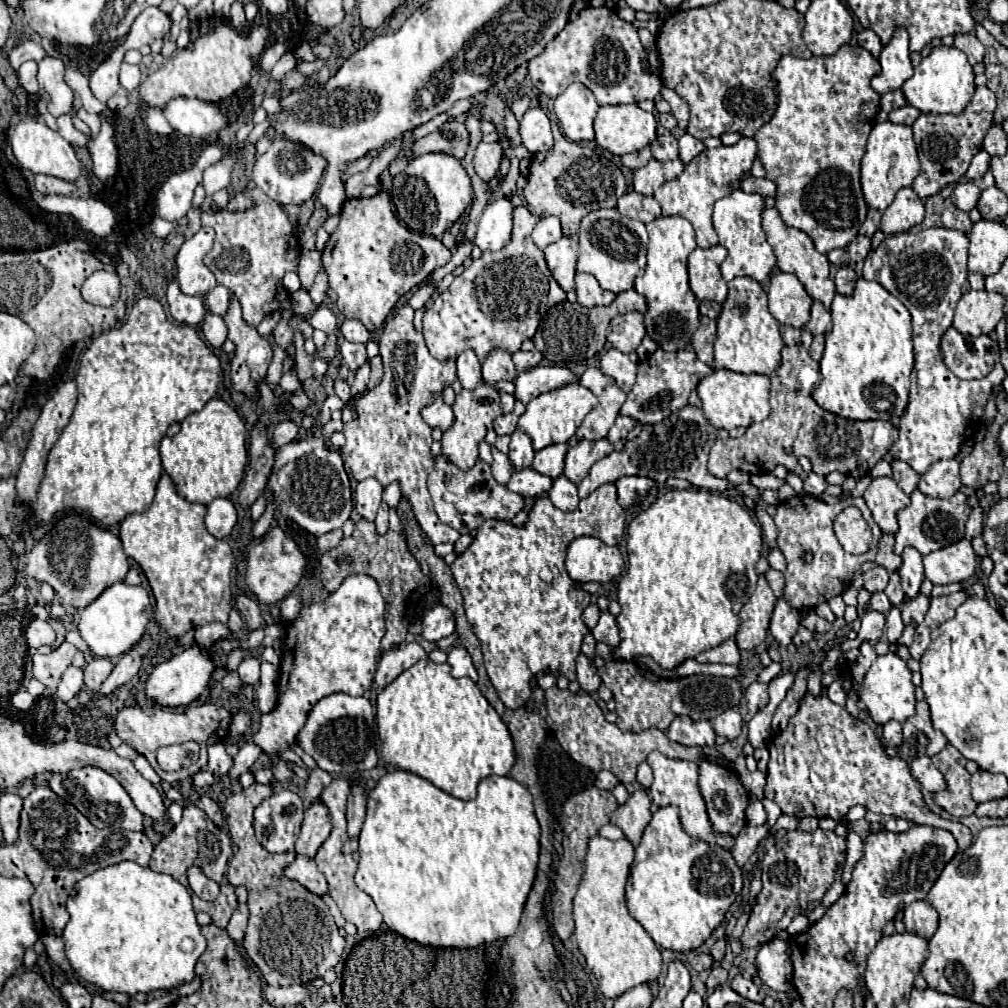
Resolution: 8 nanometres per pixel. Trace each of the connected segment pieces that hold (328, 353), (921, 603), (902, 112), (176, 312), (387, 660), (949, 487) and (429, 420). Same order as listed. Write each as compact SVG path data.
M329 335L327 337L327 343L325 343L325 349L319 351L319 353L315 353L315 357L325 357L327 361L333 361L335 353L337 353L337 337L335 335Z
M919 595L913 601L905 601L903 607L901 607L901 615L903 615L905 625L913 625L913 627L919 625L923 621L928 608L929 597L925 597L925 595Z
M905 105L901 109L895 109L889 113L889 121L891 123L901 123L901 125L913 125L913 121L921 115L919 109L911 107L911 105Z
M167 273L165 277L167 277L167 303L173 319L177 323L187 323L193 327L201 325L201 321L205 321L203 301L199 297L183 295L173 273Z
M405 643L399 649L385 651L375 673L375 689L387 687L395 677L399 677L405 669L421 659L427 659L427 653L419 643Z
M957 459L937 461L931 465L931 469L925 475L921 475L919 491L927 497L949 499L959 489L961 489L961 477L959 477L959 461Z
M441 395L435 397L435 401L431 405L427 405L421 415L431 429L441 429L441 431L447 431L455 421L451 407L443 401Z

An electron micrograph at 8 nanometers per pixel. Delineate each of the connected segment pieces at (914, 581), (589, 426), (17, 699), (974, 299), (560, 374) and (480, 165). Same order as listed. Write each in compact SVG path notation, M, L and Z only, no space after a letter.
M905 547L903 551L903 565L899 569L901 575L901 585L907 597L915 597L919 593L919 587L925 579L923 575L923 557L917 549L913 547Z
M595 367L587 369L581 375L579 383L595 393L595 397L599 399L599 405L595 405L593 411L583 419L573 441L581 439L581 437L589 439L589 441L603 439L603 437L607 437L607 431L611 429L613 421L619 415L621 405L625 403L625 393L615 385L615 381L611 377L603 375Z
M17 691L17 693L13 693L11 703L13 703L13 707L17 707L21 711L27 711L33 705L33 697L27 691Z
M969 291L965 293L955 309L953 327L963 335L983 335L991 333L995 325L1005 317L1003 313L1005 297L989 291Z
M537 365L529 371L523 371L515 379L515 399L521 399L525 405L541 393L559 389L577 381L577 375L567 367L543 367Z
M481 141L477 145L475 157L473 157L475 173L487 183L495 177L495 173L499 171L499 165L501 165L501 147L499 147L499 143Z

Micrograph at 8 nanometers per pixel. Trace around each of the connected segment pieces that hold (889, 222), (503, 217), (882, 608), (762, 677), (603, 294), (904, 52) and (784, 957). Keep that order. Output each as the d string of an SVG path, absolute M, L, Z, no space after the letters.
M905 187L895 195L893 203L885 209L879 229L885 235L909 231L911 227L923 221L923 215L925 215L925 207L921 199L917 197L917 193L911 187Z
M507 197L491 199L485 207L481 221L477 225L475 245L481 251L499 251L511 239L511 223L513 223L513 205Z
M873 593L873 595L871 595L871 601L869 601L869 607L871 607L873 611L879 611L879 613L887 615L889 609L891 609L891 603L889 603L889 599L887 599L885 593Z
M772 662L769 666L762 670L757 680L768 684L773 678L781 673L781 670L782 668L779 662Z
M577 273L575 277L575 283L577 283L577 301L579 305L583 307L597 307L597 305L609 305L615 295L611 291L605 291L599 287L597 279L593 275L587 275L587 273Z
M903 27L895 31L895 37L881 51L881 73L871 79L871 87L885 95L893 89L901 89L903 83L913 75L913 65L909 59L909 35Z
M773 939L765 945L761 945L759 953L757 953L757 971L761 981L775 989L775 991L783 991L787 993L789 989L793 989L791 985L791 961L789 961L789 943L781 941L781 939Z

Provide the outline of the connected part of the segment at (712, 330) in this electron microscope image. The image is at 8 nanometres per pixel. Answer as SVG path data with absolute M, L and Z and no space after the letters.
M703 317L701 327L695 331L691 345L693 345L695 353L697 353L697 357L703 363L707 363L709 367L713 367L713 343L715 343L715 337L717 337L717 325L715 325L715 321Z

